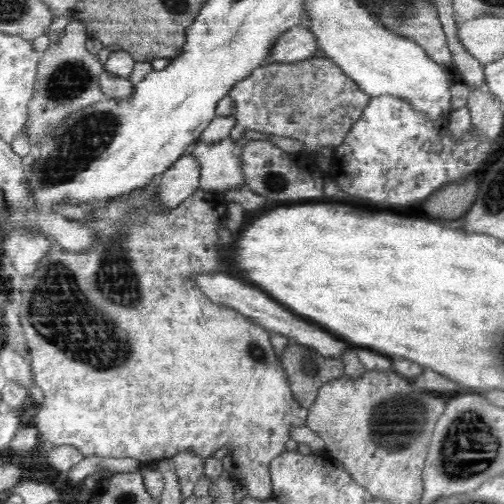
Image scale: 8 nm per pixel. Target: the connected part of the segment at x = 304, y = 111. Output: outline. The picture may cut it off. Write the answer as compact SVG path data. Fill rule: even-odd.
M328 57L308 58L292 64L274 64L267 62L252 70L250 76L237 81L230 88L228 96L234 100L236 123L247 130L296 139L305 146L305 151L318 153L318 148L328 146L334 149L340 146L350 133L352 126L362 116L371 96L364 92L356 82L344 74Z

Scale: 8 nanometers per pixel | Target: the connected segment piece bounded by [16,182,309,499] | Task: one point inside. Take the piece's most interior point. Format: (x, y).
(132, 378)

